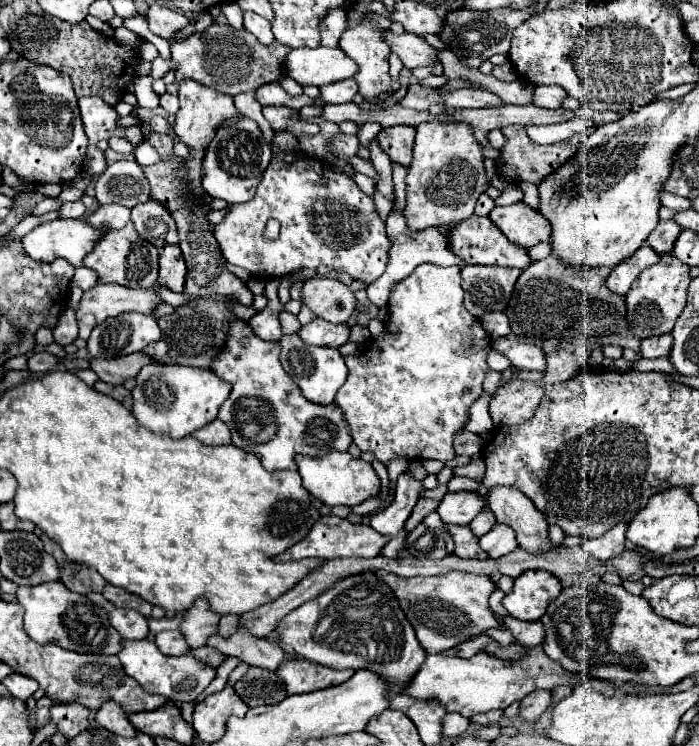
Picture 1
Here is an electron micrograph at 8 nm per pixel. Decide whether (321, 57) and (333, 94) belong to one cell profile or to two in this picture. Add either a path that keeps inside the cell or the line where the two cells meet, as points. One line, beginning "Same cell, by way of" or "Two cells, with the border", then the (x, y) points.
Two cells, with the border (320, 87), (327, 86), (328, 84), (334, 82), (341, 82), (342, 80), (355, 79)

